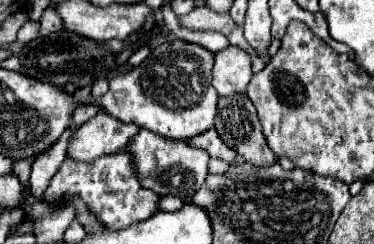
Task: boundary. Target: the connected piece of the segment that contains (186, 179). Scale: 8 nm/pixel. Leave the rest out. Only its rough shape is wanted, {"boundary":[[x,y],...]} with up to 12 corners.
{"boundary":[[148,129],[126,151],[142,187],[188,201],[208,153]]}

